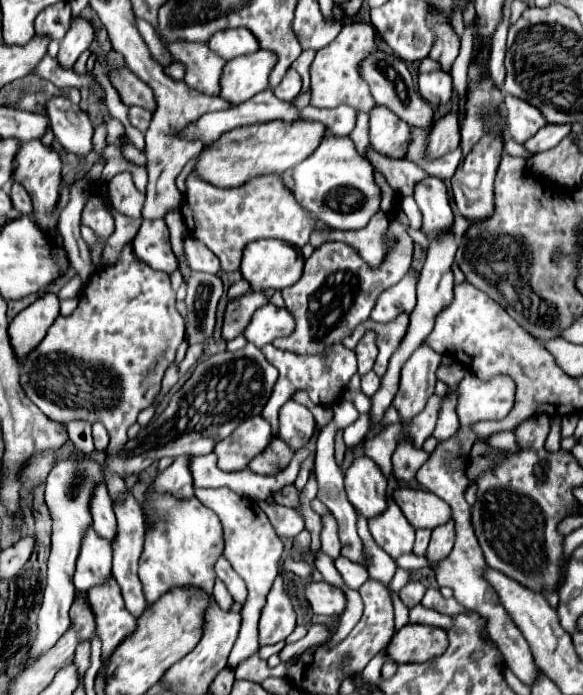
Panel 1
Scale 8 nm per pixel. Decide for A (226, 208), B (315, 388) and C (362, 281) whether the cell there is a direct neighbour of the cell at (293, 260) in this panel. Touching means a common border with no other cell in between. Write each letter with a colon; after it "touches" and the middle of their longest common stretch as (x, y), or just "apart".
A: touches (265, 238)
B: apart
C: touches (299, 277)

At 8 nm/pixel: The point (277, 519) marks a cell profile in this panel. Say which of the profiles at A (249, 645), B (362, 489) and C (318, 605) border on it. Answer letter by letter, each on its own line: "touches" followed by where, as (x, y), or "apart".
A: touches (269, 520)
B: apart
C: apart

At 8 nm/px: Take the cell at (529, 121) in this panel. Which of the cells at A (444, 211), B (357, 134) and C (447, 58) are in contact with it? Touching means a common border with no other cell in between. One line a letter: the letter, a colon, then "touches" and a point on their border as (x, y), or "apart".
A: apart
B: apart
C: apart

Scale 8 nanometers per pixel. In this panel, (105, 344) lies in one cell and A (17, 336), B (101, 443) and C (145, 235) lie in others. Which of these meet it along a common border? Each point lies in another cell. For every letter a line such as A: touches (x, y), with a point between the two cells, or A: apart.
A: touches (42, 340)
B: touches (106, 431)
C: touches (145, 263)

